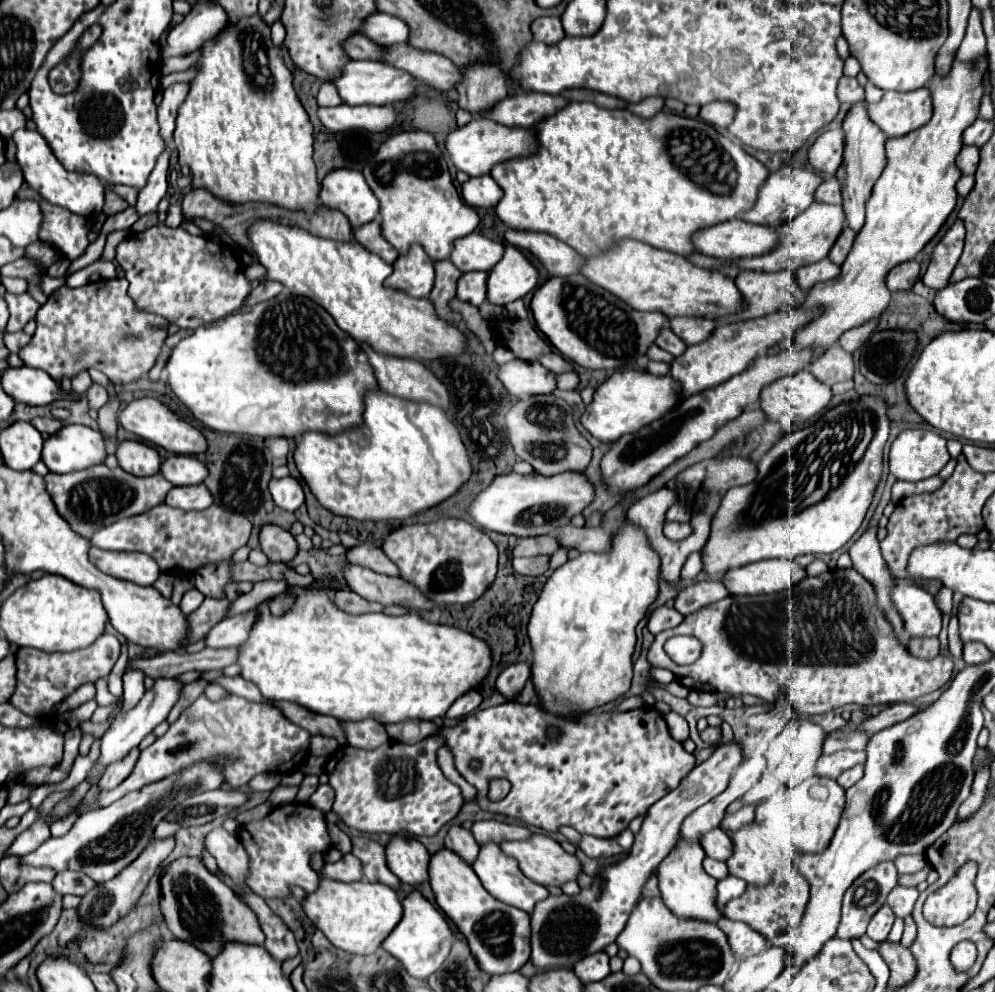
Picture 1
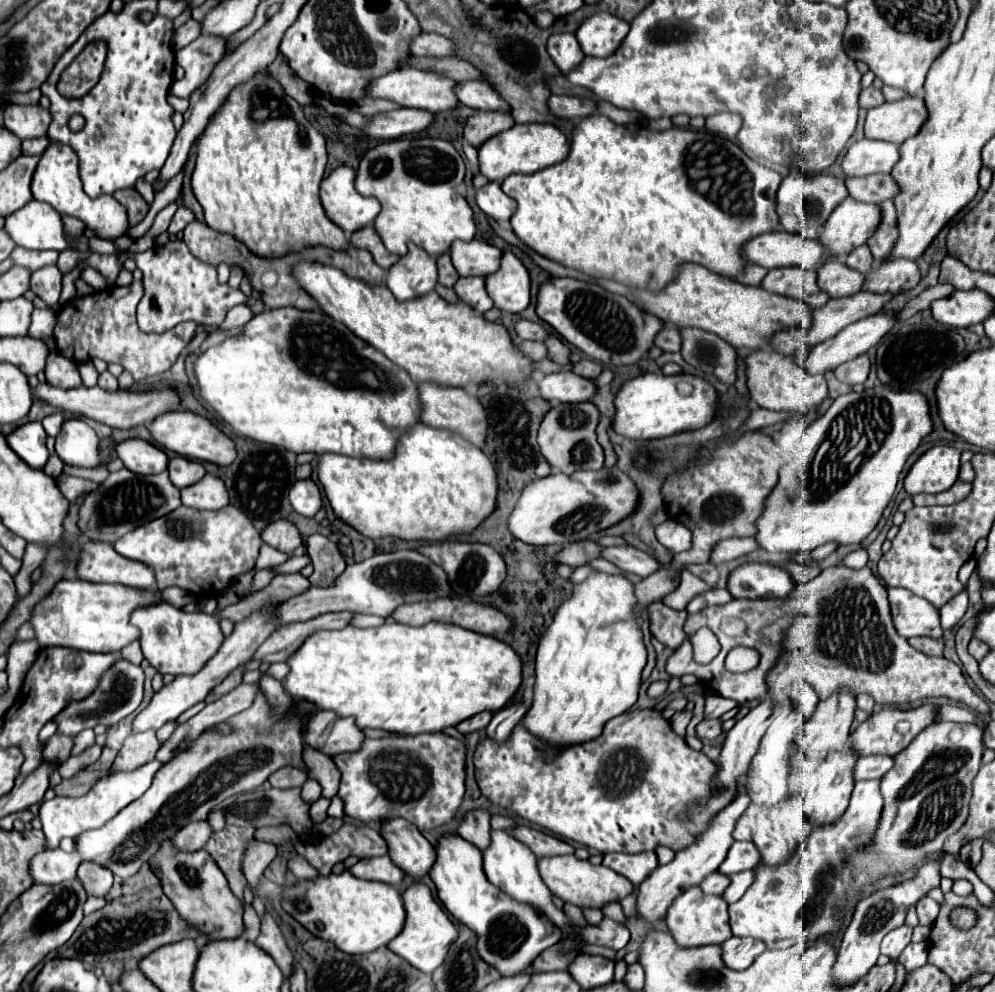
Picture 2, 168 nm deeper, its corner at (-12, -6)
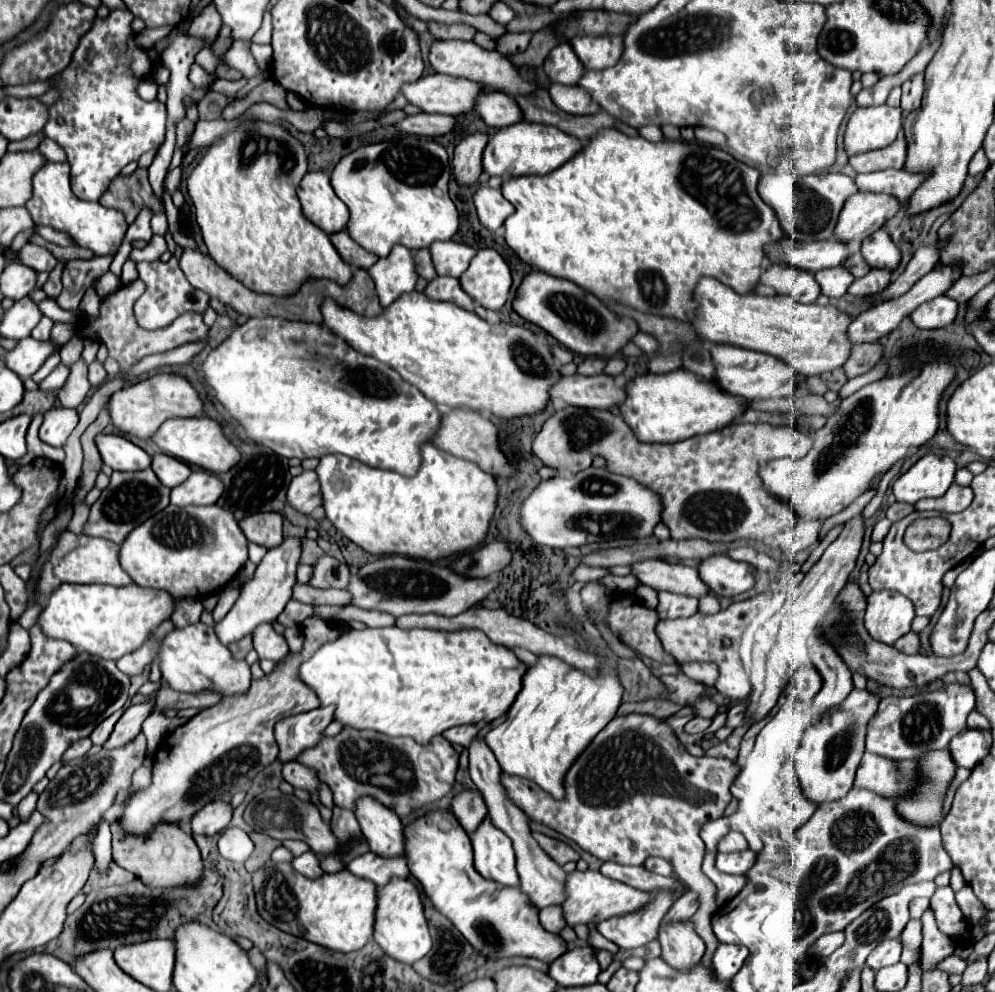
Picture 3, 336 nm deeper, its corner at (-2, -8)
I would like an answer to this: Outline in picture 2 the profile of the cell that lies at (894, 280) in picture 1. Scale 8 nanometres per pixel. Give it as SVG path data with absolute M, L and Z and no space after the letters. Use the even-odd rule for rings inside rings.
M894 259L884 261L880 267L874 267L866 281L864 289L872 293L904 293L908 289L914 289L920 283L920 269L914 261L908 259Z

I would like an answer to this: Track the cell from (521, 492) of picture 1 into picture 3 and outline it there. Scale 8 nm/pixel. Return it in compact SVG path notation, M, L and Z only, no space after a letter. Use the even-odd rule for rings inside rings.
M586 469L578 475L558 475L548 479L534 489L534 493L524 501L520 509L522 527L526 533L538 543L546 547L580 547L586 543L604 543L616 539L646 539L652 535L654 527L660 523L658 513L662 513L662 501L658 501L658 493L650 493L646 485L622 475L614 475L606 469Z

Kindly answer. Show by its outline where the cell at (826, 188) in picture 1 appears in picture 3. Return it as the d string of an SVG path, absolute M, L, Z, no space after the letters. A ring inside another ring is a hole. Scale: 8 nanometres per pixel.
M884 169L876 173L866 173L858 175L854 181L860 191L870 191L870 193L886 193L892 197L898 197L902 203L910 199L910 195L922 185L926 175L922 173L910 173L906 169Z

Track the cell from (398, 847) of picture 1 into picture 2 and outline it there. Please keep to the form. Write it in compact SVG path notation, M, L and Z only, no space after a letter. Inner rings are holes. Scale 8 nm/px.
M390 819L380 825L380 835L388 843L390 859L410 877L424 877L434 861L436 849L422 837L422 833L404 819Z

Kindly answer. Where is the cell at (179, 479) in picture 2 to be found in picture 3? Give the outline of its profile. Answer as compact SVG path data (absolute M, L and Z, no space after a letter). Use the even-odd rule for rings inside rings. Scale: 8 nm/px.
M162 453L152 455L152 465L150 467L154 469L154 473L162 481L162 485L166 485L170 489L184 483L188 479L188 475L192 473L186 463L174 459L170 455L162 455Z

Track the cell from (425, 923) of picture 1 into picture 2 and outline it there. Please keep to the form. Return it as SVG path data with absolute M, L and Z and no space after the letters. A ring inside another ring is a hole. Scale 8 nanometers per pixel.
M424 883L410 885L404 891L402 899L404 899L404 909L406 909L406 923L404 923L402 933L396 939L392 939L392 943L388 943L388 949L400 955L402 959L406 959L412 967L420 969L422 973L432 975L432 971L436 971L436 967L444 963L448 955L448 947L454 943L458 929L446 915L446 911L442 909L442 905L432 897L430 889Z

